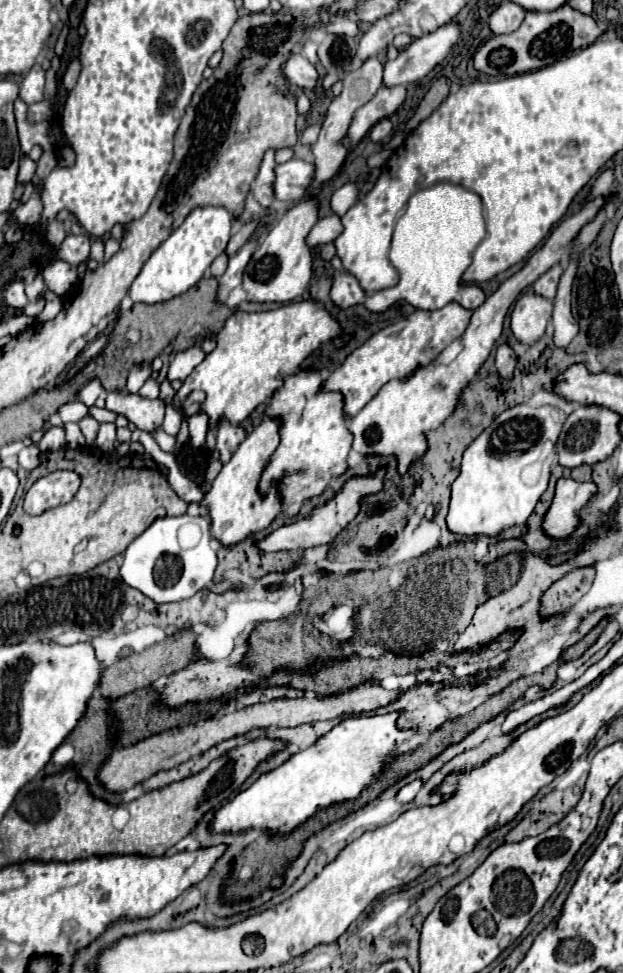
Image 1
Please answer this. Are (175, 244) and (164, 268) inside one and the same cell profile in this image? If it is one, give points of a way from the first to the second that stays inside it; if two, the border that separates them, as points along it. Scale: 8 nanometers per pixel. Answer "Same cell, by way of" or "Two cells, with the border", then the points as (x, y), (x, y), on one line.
Same cell, by way of (168, 256)

